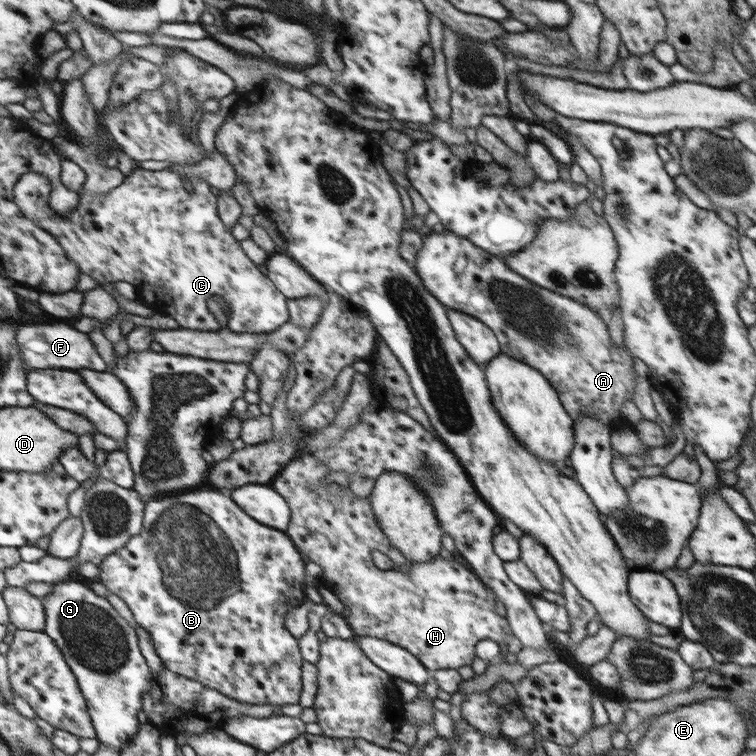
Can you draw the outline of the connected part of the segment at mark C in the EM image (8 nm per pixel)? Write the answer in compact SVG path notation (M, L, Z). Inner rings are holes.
M136 168L131 174L127 175L126 182L104 196L93 196L83 190L81 194L81 205L67 216L61 216L51 207L51 196L53 193L53 184L48 176L41 172L29 172L25 174L16 187L16 202L20 204L26 216L35 220L44 230L50 232L51 235L57 236L59 243L66 248L72 260L80 265L80 268L84 273L91 274L96 280L99 280L101 284L107 282L132 282L139 288L141 294L141 300L144 303L148 303L155 307L157 311L162 311L170 315L175 320L180 320L181 328L194 328L194 330L206 330L222 331L224 329L230 329L238 332L238 334L258 334L258 333L271 333L278 331L281 327L285 327L290 322L290 308L288 308L288 298L285 293L277 287L277 284L264 272L260 271L258 264L248 256L248 253L244 250L241 240L238 240L234 236L233 231L230 231L226 226L225 221L221 217L219 203L220 197L216 196L212 192L212 185L204 180L202 177L192 177L191 186L192 190L187 187L185 183L185 176L182 172L175 171L174 169L163 169L160 171L146 170L142 168Z

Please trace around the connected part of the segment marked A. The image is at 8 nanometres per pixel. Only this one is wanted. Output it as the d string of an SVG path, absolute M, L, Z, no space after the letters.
M436 228L433 233L422 234L423 243L417 252L415 264L421 281L447 310L470 314L484 325L490 326L500 342L501 353L518 361L532 365L545 374L560 394L561 403L573 417L574 422L581 420L581 414L593 414L598 422L612 426L614 420L623 417L620 408L626 400L633 400L637 373L633 369L633 357L626 348L613 345L605 324L594 310L580 301L542 288L542 285L522 277L505 261L483 248L478 248L473 241L458 236L445 228Z

